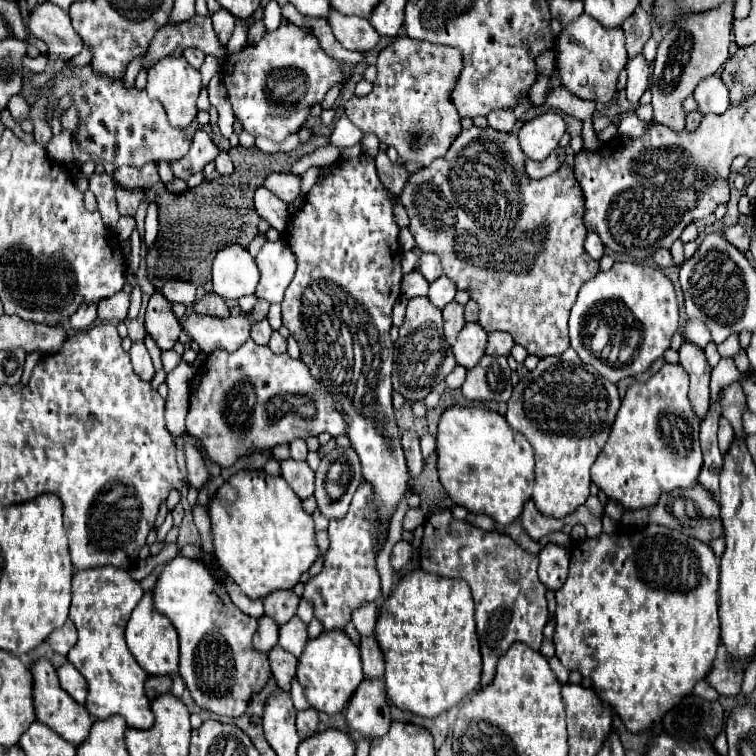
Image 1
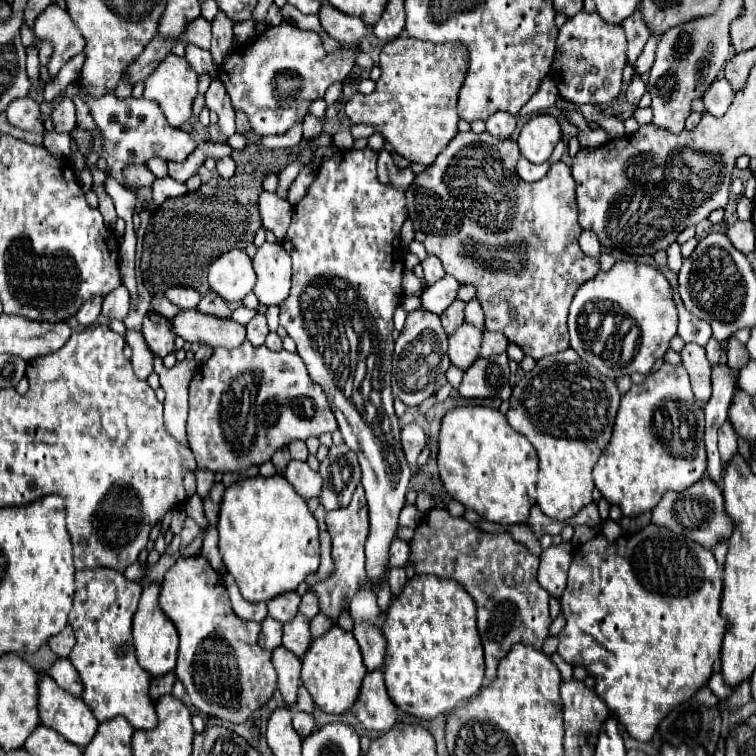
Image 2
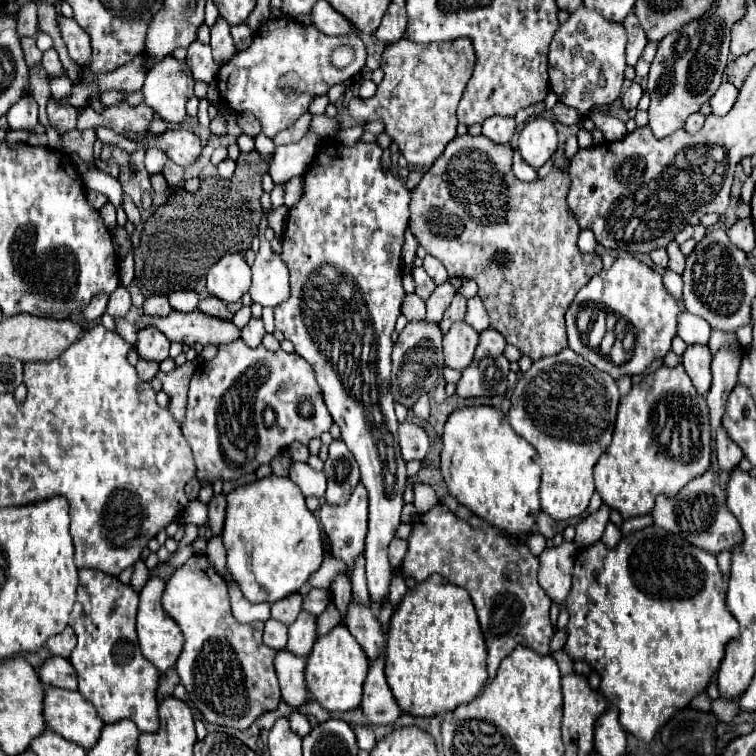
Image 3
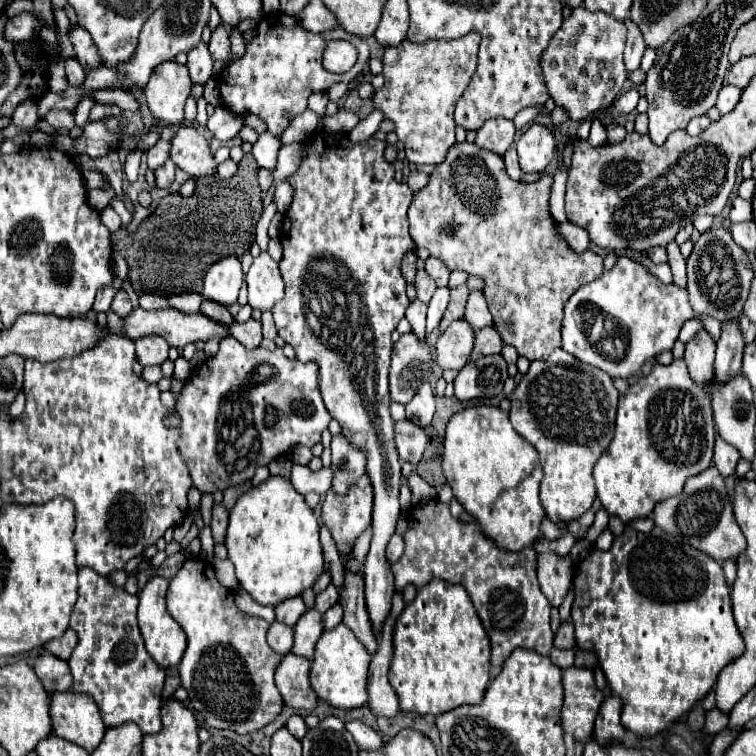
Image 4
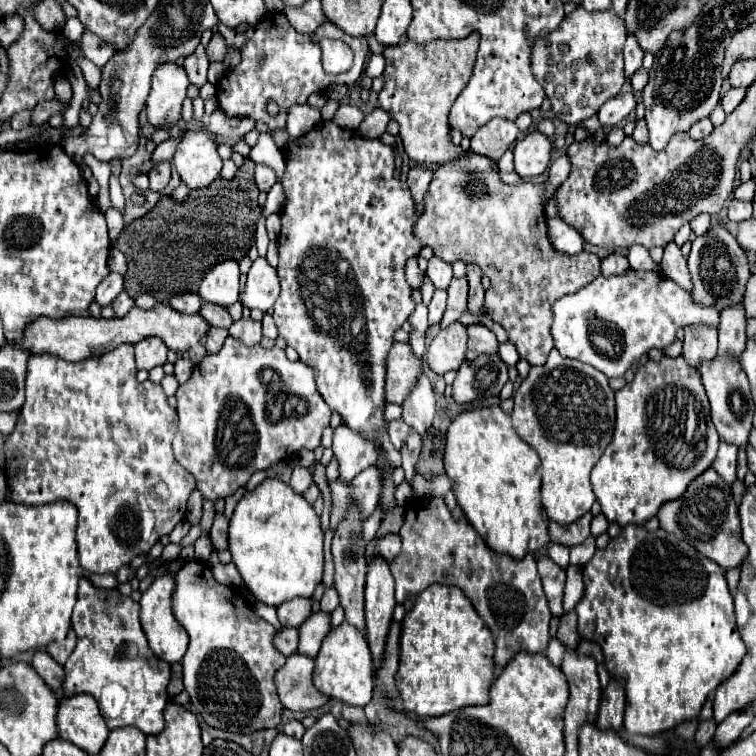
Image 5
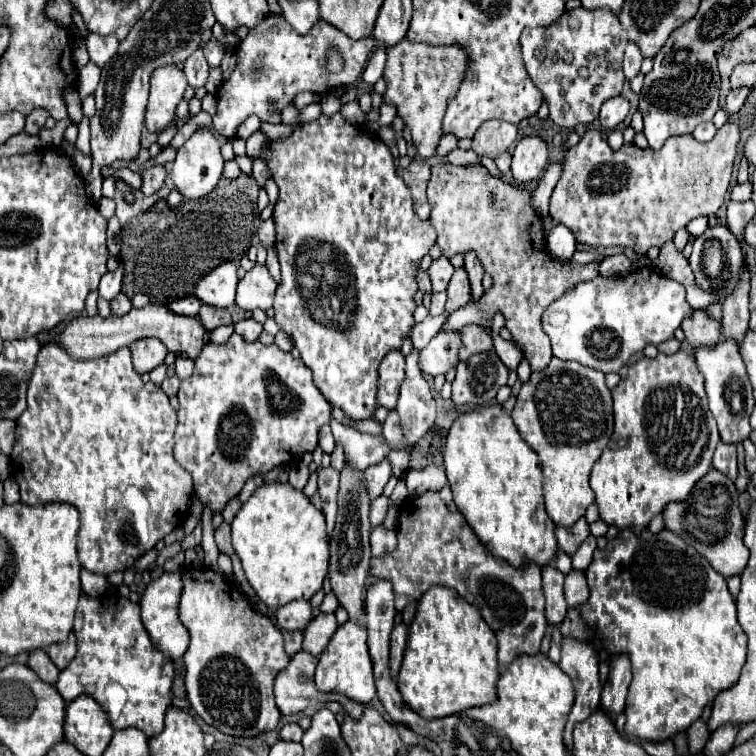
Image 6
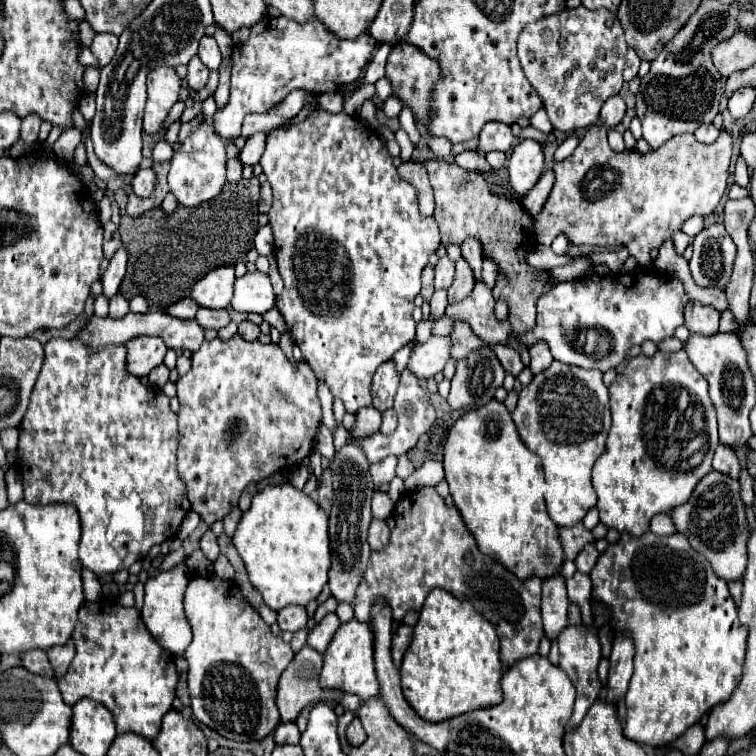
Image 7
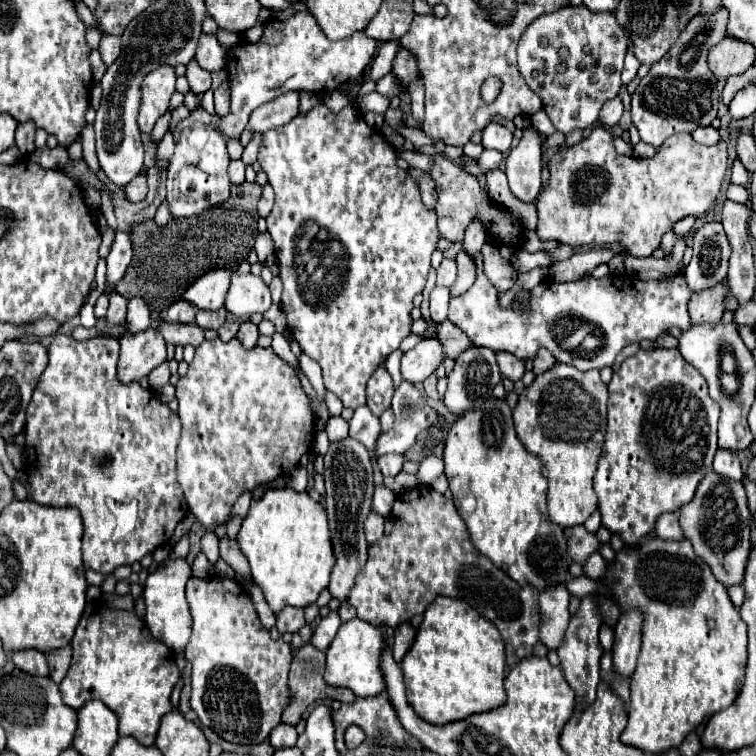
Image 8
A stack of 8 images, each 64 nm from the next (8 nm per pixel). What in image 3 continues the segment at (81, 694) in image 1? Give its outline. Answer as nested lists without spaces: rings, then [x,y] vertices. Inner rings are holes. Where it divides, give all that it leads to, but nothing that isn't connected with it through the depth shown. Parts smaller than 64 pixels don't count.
[[[50,656],[44,662],[44,666],[38,668],[38,676],[44,682],[44,686],[58,686],[64,690],[76,690],[78,688],[70,660],[62,658],[62,656]]]

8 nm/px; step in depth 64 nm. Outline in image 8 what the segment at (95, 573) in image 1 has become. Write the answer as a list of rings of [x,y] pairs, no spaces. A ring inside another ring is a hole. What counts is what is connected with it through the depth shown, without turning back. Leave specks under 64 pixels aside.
[[[88,604],[72,638],[74,658],[66,678],[60,682],[64,702],[80,710],[90,700],[102,700],[120,720],[120,736],[132,736],[142,746],[152,746],[160,720],[174,710],[170,694],[178,682],[178,666],[166,644],[154,640],[136,612],[110,610],[108,606]]]

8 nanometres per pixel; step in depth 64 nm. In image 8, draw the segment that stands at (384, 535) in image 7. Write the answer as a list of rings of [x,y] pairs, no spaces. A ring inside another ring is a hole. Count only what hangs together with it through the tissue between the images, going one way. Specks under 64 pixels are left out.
[[[370,510],[370,514],[366,516],[364,532],[366,532],[368,544],[374,544],[384,536],[384,518],[376,510]]]

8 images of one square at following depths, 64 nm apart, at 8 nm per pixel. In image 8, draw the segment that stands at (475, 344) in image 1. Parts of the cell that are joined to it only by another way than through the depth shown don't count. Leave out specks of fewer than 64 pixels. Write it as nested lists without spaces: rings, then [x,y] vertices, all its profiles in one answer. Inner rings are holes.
[[[436,338],[418,342],[412,350],[404,352],[402,356],[402,362],[400,362],[402,380],[412,384],[424,382],[440,366],[442,358],[444,358],[442,344],[438,344]]]

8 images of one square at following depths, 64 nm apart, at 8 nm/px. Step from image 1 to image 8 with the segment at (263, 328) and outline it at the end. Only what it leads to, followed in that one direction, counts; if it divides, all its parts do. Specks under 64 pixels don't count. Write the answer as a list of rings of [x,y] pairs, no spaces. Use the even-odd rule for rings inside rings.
[[[250,320],[242,322],[236,338],[242,342],[242,346],[244,346],[246,350],[248,350],[248,348],[254,348],[254,346],[256,346],[256,340],[258,340],[258,326],[252,324]]]

